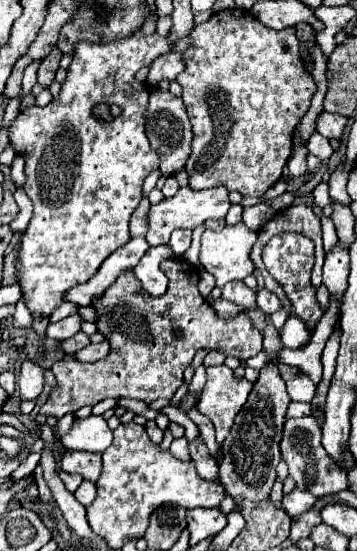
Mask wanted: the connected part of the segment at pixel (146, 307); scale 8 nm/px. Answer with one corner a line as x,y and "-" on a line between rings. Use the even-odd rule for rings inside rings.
169,259
163,261
159,269
169,279
167,291
159,297
149,295
141,287
133,269
121,273
113,285
95,297
91,305
97,313
97,333
105,337
111,351
105,359
95,363
71,361
71,355
57,361
51,369
57,379
57,387
49,393
41,413
61,419
79,407
93,407
107,397
127,397
149,405
157,399
171,399
175,395
177,387
183,383
185,367
191,365
191,359
199,349
219,349
227,357
237,357
239,361
261,353
261,335
245,313
235,319
219,319
201,297
197,291
199,271
193,265
185,259
-
173,327
181,327
183,337
175,337
171,331

